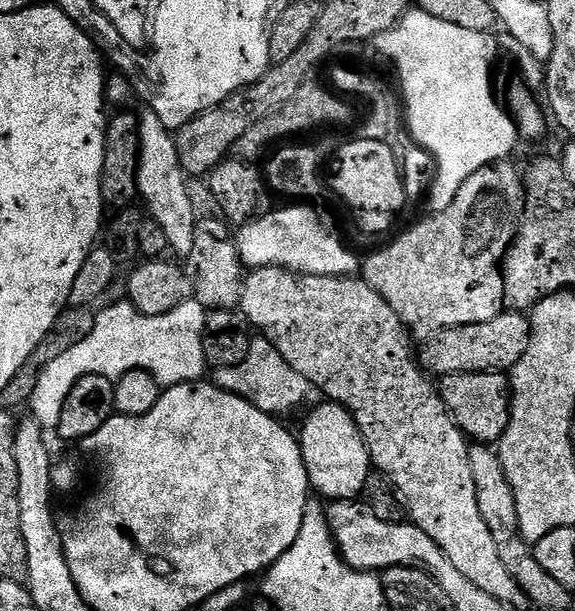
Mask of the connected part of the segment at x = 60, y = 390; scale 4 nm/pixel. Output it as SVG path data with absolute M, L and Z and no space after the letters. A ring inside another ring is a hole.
M193 299L185 301L180 307L164 315L144 315L136 306L123 303L110 305L99 312L92 327L92 335L72 351L64 351L60 359L52 359L40 371L36 391L32 391L28 402L33 420L42 424L43 430L57 430L60 423L60 411L68 391L84 375L104 375L111 379L124 376L128 371L143 369L158 380L163 387L187 385L189 381L201 381L208 366L204 355L204 327L208 310Z

